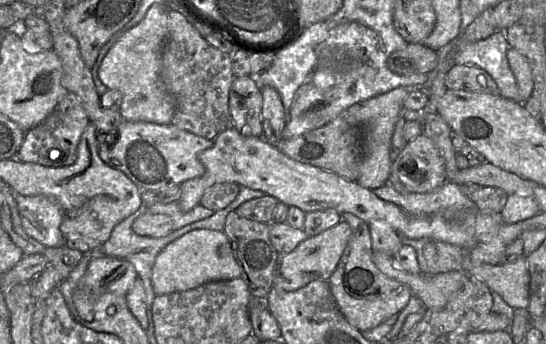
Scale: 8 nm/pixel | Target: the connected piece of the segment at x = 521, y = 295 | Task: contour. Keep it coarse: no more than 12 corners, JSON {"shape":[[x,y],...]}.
{"shape":[[524,255],[510,263],[462,268],[511,307],[528,308],[530,276]]}

